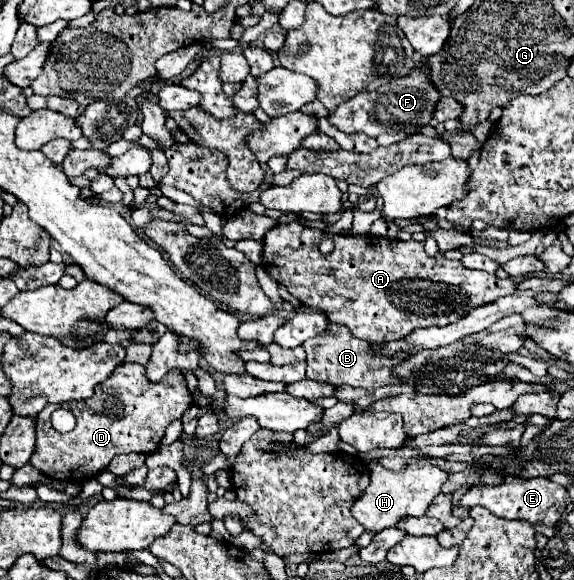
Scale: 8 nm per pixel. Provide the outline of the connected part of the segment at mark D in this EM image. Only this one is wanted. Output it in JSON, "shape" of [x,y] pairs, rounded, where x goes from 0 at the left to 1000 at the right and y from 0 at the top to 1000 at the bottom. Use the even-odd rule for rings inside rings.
{"shape":[[[218,624],[218,628],[211,628],[211,634],[204,634],[204,641],[197,641],[197,648],[190,648],[190,655],[183,655],[183,662],[169,662],[169,676],[155,690],[85,697],[82,703],[75,703],[68,710],[68,717],[64,717],[68,721],[64,769],[61,769],[61,779],[57,779],[51,797],[85,824],[96,824],[96,828],[106,828],[106,831],[127,831],[127,834],[145,831],[148,824],[169,821],[190,800],[190,793],[204,783],[225,783],[225,779],[260,783],[260,779],[270,779],[280,766],[287,738],[305,721],[315,721],[319,710],[333,700],[336,700],[336,679],[326,669],[326,659],[322,659],[322,648],[319,648],[315,638],[294,638],[277,659],[263,659],[253,648],[253,631],[249,628]],[[99,703],[113,703],[113,707],[127,710],[127,717],[134,721],[131,741],[124,741],[117,748],[106,748],[89,734],[89,710],[99,707]]]}

